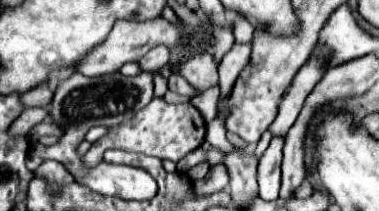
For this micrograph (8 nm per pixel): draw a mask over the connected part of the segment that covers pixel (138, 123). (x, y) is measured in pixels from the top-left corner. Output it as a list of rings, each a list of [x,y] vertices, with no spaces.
[[[154,97],[146,109],[140,109],[130,121],[120,123],[118,127],[112,127],[106,137],[100,137],[92,147],[82,155],[82,163],[92,167],[102,161],[102,155],[106,149],[124,149],[124,151],[138,151],[144,155],[152,155],[158,159],[170,159],[178,163],[184,155],[194,151],[202,145],[206,135],[206,123],[200,115],[200,111],[192,103],[182,105],[170,105],[162,97]]]

